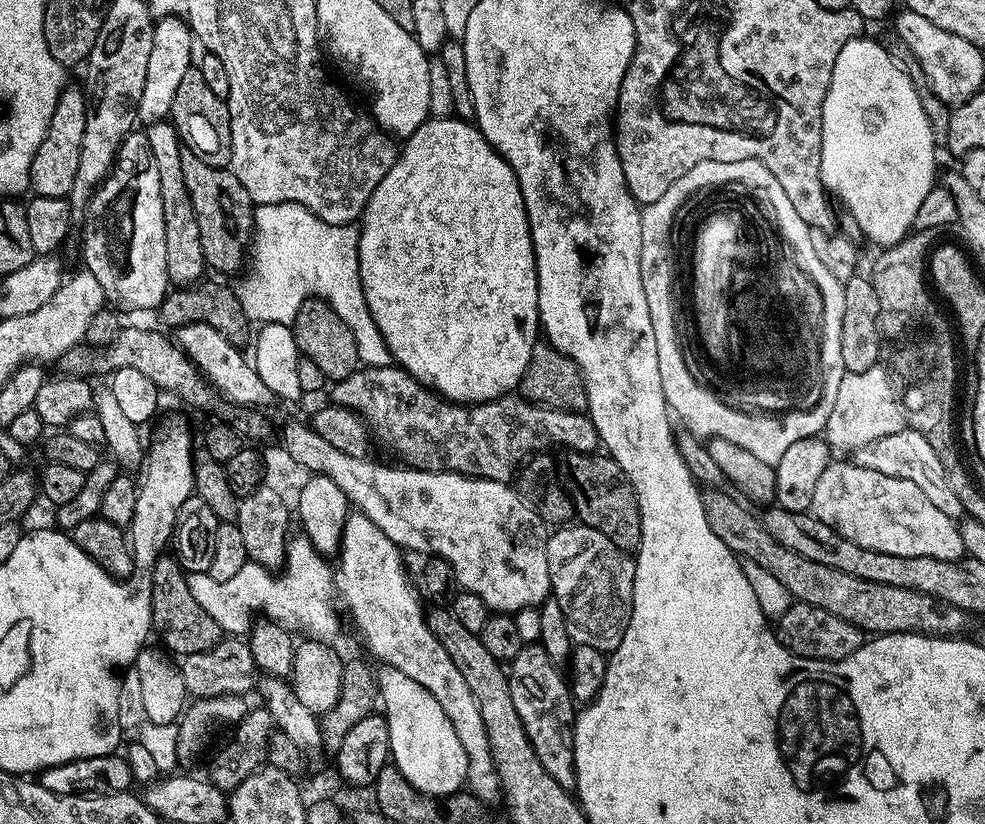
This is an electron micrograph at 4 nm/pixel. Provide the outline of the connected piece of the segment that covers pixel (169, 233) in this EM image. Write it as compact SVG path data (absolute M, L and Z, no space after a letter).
M168 120L147 125L150 150L154 150L154 162L158 166L158 186L162 190L162 222L166 230L166 270L168 279L176 286L189 286L205 279L206 265L202 254L202 238L198 234L198 218L194 214L194 202L190 202L190 190L182 179L182 154L180 136Z

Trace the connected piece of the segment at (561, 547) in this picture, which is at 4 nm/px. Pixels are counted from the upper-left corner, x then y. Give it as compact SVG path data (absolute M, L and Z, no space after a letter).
M557 527L548 537L546 562L550 566L551 595L562 606L573 645L594 646L594 650L611 654L622 642L632 617L636 562L625 549L614 546L606 534L572 527Z

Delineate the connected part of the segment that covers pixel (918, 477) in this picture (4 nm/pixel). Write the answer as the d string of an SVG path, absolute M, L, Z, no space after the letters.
M906 426L896 434L886 435L877 442L867 443L866 446L854 450L852 458L856 464L864 469L876 470L880 474L887 474L890 477L903 478L908 482L914 482L926 495L930 497L937 496L940 507L949 516L956 518L961 515L960 502L951 492L945 474L945 467L942 466L942 460L937 451L930 445L922 430Z

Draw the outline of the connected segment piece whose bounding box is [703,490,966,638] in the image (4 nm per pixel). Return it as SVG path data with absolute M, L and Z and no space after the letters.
M708 490L703 493L710 530L718 534L722 542L726 542L731 552L762 566L766 574L774 574L774 578L778 578L778 582L786 586L793 601L818 606L818 610L826 610L829 614L858 626L865 634L915 632L926 636L956 638L963 633L960 631L964 628L966 613L958 606L950 606L946 602L935 600L933 596L914 590L882 586L882 582L866 582L866 578L842 574L842 570L834 570L834 566L822 566L822 562L810 562L810 558L802 558L802 554L786 550L786 546L777 542L757 517L755 520L743 508L745 505L735 495L727 496L726 493L724 490Z

